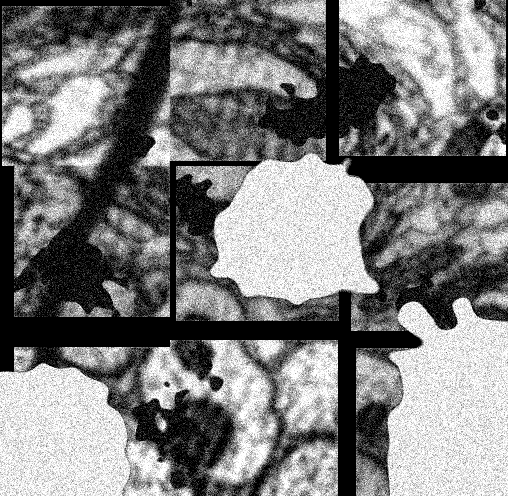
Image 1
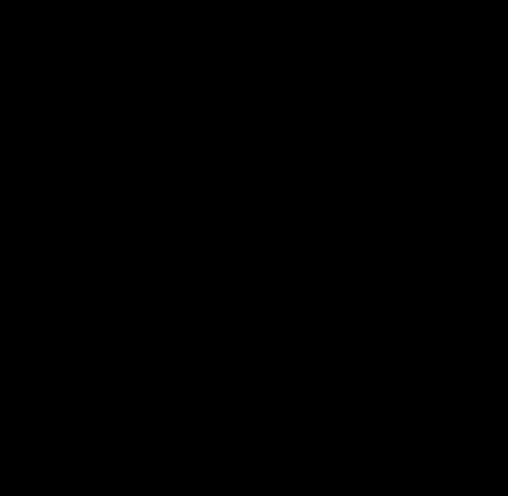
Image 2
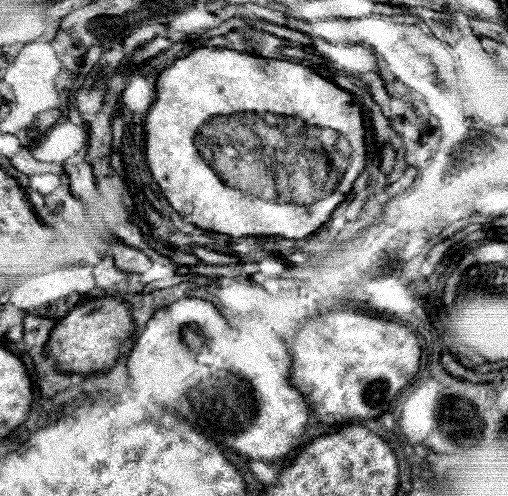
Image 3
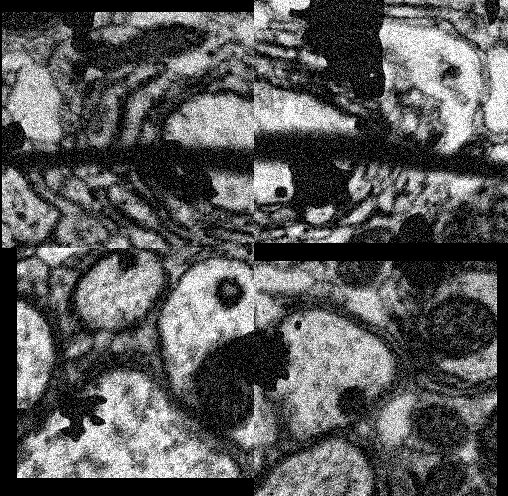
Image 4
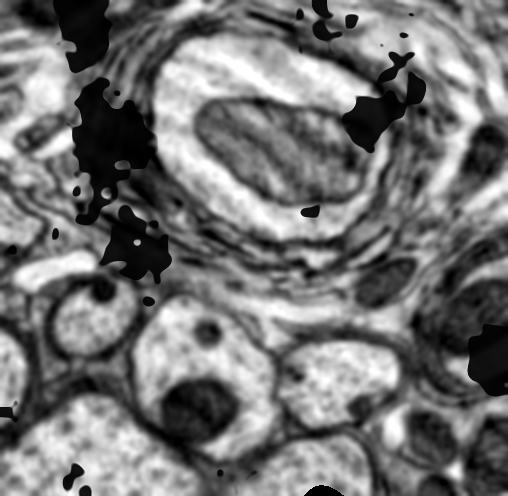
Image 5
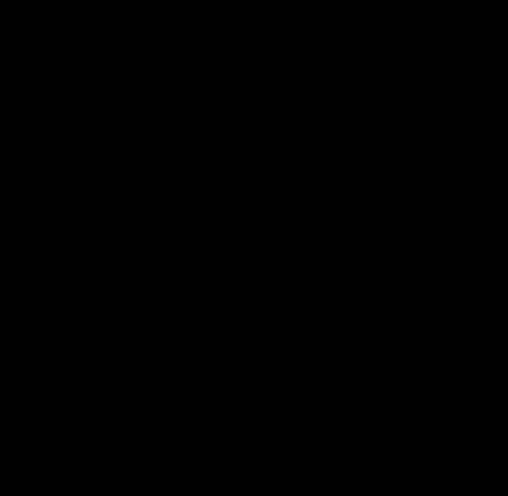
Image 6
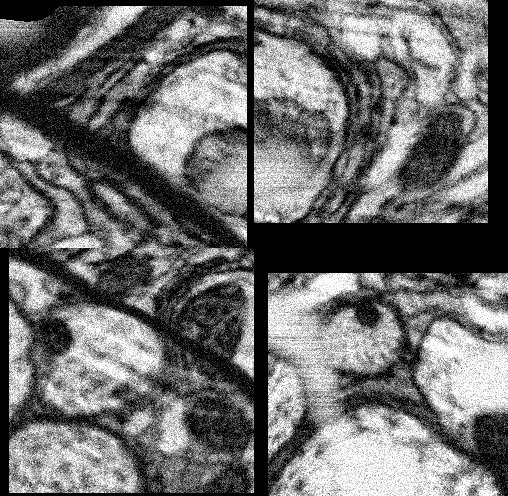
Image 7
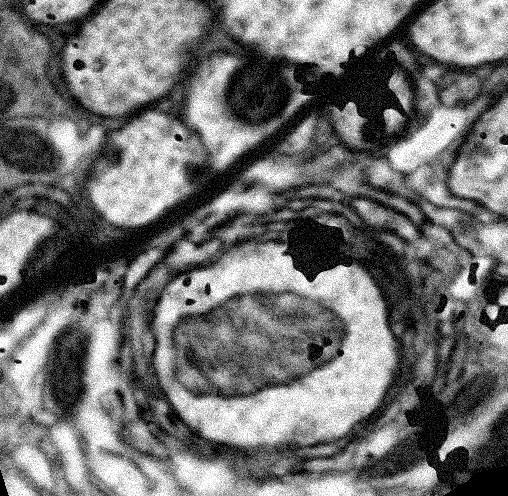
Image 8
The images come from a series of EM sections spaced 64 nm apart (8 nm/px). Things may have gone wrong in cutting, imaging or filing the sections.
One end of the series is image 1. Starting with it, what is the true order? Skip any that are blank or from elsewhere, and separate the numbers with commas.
1, 3, 4, 5, 8, 7

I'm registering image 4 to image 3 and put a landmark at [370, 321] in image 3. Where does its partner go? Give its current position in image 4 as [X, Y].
[348, 325]

